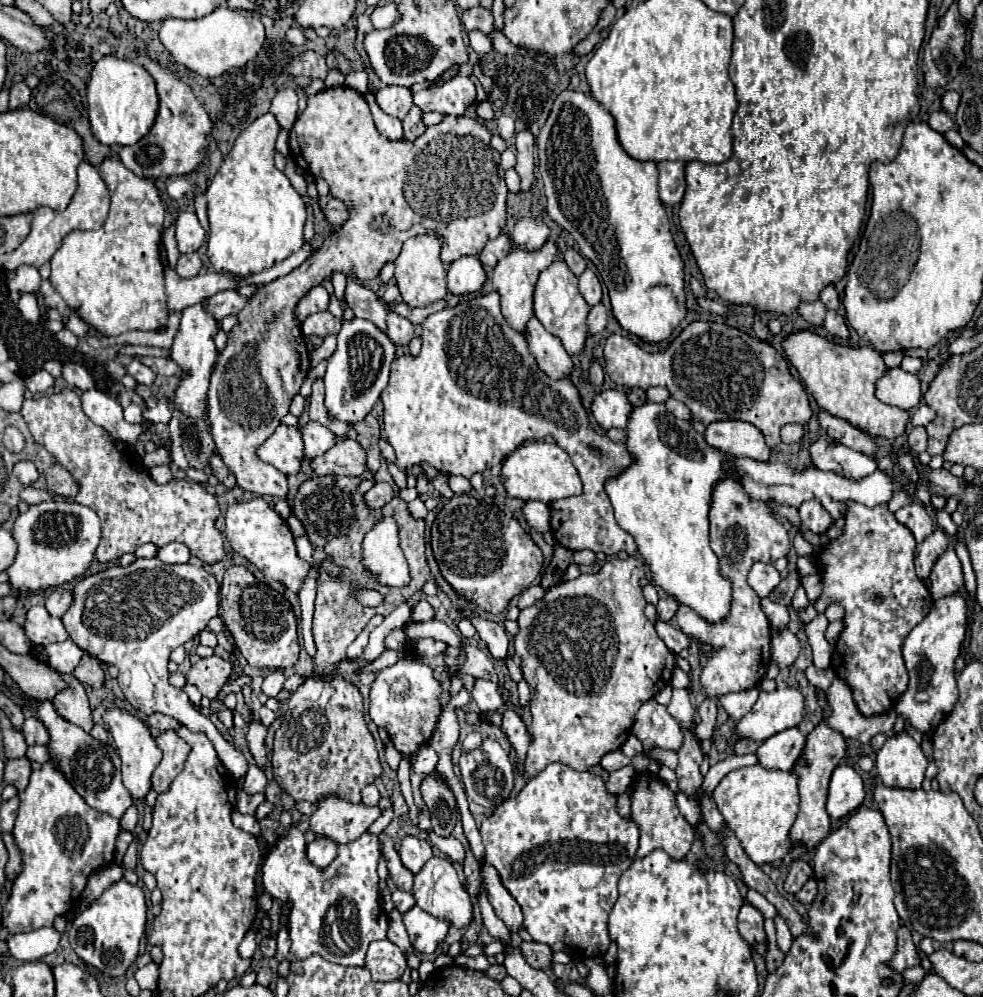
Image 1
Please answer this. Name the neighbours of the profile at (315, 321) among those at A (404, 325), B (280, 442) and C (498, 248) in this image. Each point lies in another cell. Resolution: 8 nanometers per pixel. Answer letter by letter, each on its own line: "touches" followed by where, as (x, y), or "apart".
A: apart
B: apart
C: apart

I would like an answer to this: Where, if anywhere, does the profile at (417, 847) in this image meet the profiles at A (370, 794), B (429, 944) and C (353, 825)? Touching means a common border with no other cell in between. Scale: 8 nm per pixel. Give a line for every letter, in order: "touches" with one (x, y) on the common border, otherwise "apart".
A: apart
B: apart
C: apart

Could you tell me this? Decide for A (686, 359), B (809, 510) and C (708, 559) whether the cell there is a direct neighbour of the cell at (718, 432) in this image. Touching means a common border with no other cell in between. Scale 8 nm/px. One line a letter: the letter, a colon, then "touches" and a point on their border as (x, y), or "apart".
A: touches (748, 423)
B: apart
C: touches (730, 453)

